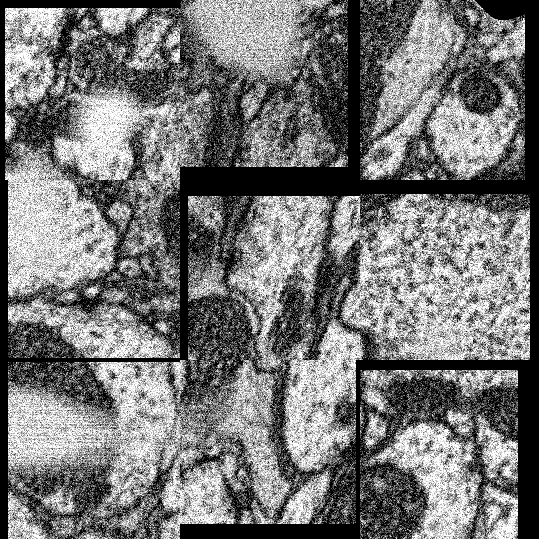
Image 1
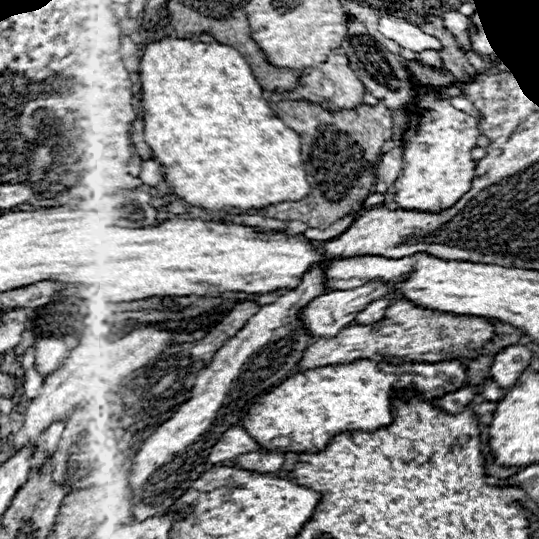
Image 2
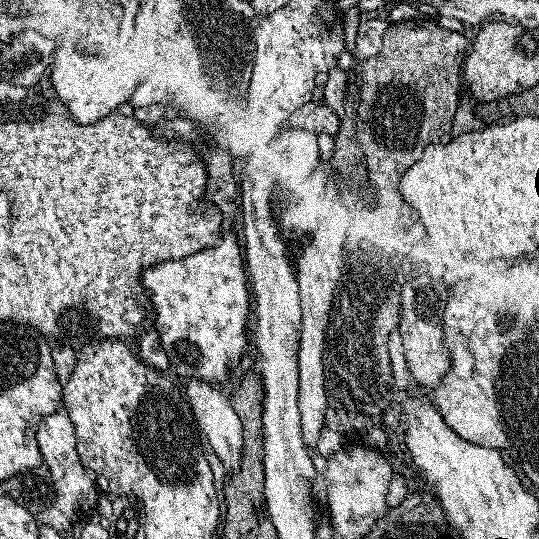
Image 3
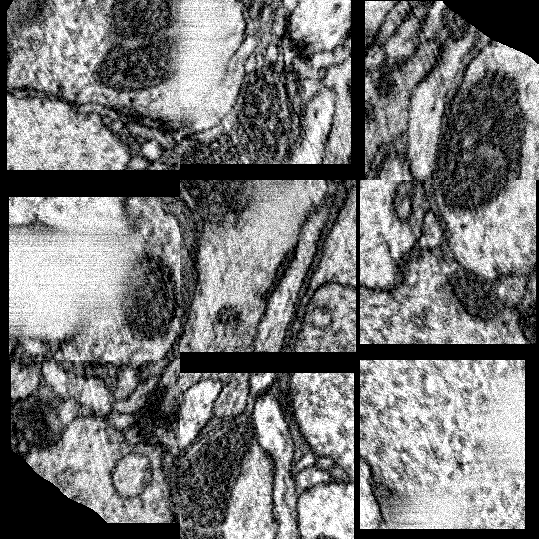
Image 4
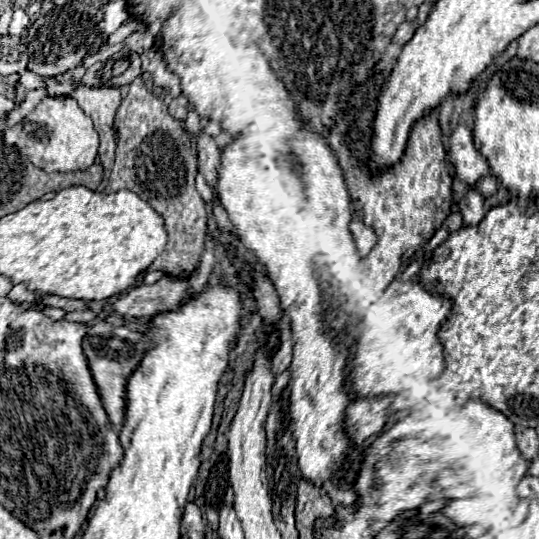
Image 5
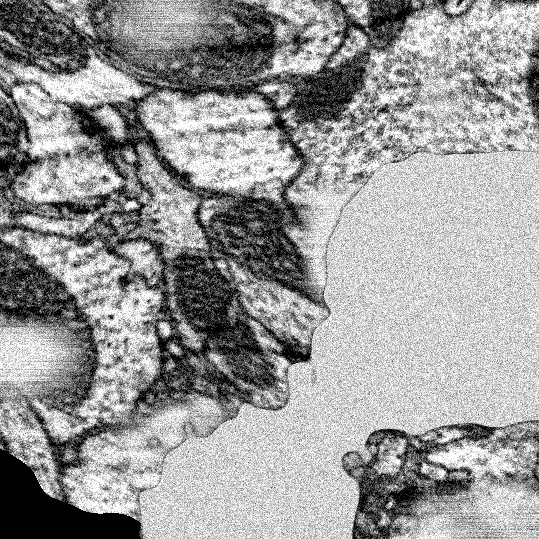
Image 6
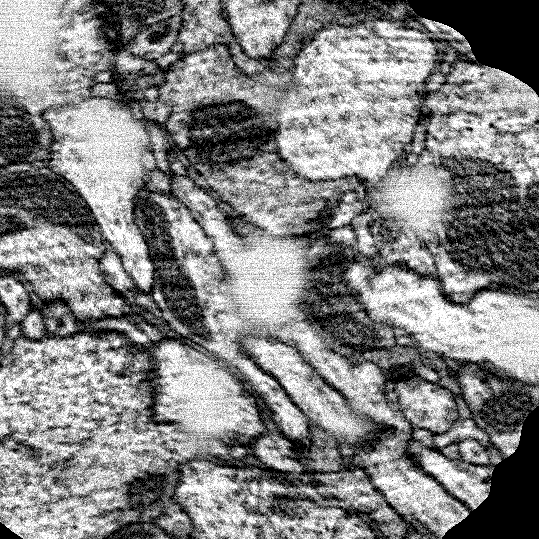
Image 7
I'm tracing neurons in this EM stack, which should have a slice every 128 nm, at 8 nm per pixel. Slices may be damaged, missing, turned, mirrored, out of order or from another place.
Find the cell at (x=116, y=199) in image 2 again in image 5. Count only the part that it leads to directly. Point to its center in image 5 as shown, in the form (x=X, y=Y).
(x=111, y=347)

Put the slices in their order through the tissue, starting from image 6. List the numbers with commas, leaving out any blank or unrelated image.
6, 1, 4, 3, 7, 5, 2

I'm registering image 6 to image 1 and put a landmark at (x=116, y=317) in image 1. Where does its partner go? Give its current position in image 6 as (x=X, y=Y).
(x=143, y=355)

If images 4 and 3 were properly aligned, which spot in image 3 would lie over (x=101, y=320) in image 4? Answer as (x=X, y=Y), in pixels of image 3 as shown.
(x=433, y=91)

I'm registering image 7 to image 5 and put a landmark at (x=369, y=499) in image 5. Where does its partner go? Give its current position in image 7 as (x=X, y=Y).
(x=295, y=525)

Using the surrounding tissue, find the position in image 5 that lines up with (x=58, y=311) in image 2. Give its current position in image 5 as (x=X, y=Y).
(x=209, y=503)

